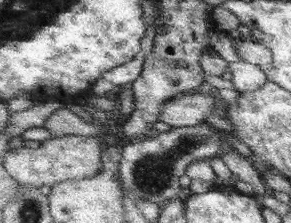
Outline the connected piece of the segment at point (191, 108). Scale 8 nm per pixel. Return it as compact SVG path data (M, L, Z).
M205 93L182 95L167 101L160 112L161 121L171 127L190 127L208 122L215 113L217 100Z

